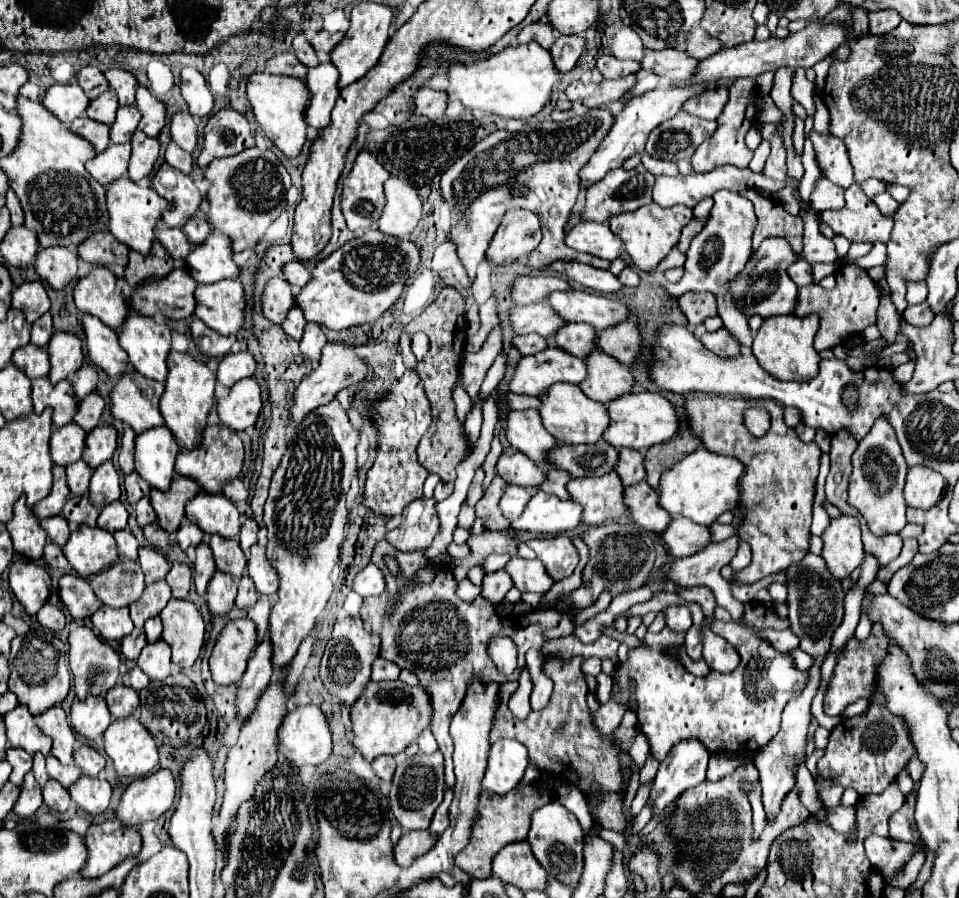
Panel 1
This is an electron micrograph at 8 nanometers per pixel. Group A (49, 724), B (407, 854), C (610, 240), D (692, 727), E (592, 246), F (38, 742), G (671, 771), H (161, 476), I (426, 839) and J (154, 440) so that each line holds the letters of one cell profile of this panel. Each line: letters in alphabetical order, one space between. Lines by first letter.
A
B I
C E
D
F
G
H J

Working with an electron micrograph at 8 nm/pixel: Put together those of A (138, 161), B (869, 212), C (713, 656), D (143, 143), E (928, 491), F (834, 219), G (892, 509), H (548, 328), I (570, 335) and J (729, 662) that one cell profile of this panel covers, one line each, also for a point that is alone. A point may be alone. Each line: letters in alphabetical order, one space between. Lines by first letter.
A D
B F
C J
E
G
H
I

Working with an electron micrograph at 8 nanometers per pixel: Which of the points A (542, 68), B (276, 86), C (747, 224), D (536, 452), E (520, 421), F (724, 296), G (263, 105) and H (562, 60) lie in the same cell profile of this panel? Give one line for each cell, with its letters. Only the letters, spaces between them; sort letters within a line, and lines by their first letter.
A
B G
C F
D E
H

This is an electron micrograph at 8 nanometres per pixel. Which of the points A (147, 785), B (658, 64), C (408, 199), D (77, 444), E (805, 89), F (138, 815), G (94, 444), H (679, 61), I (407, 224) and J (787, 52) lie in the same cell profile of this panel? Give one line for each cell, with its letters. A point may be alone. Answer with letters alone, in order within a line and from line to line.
A F
B H
C I
D
E
G
J

